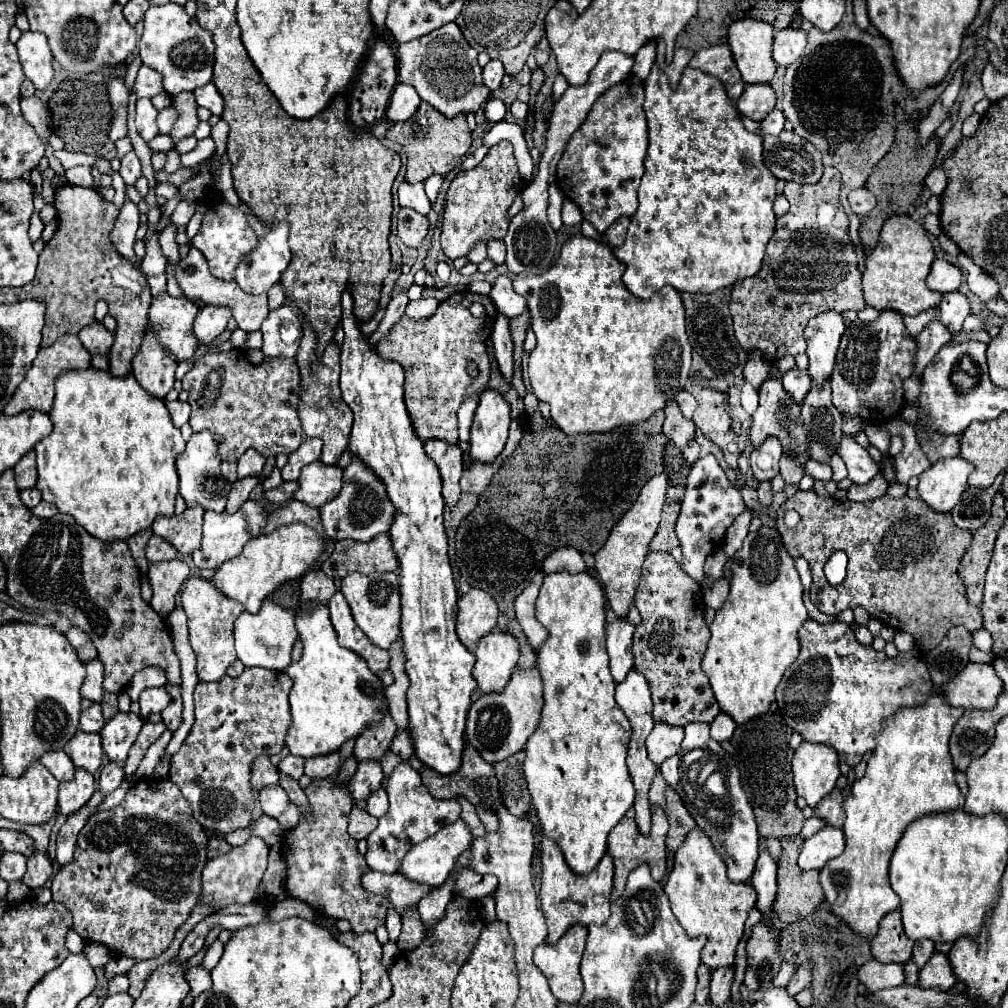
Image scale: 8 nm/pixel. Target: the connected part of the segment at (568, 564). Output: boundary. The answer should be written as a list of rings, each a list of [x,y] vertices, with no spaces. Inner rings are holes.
[[[571,548],[555,550],[555,554],[551,554],[547,558],[547,562],[543,562],[543,572],[545,574],[551,574],[551,572],[579,574],[583,570],[585,570],[585,562],[583,562],[581,554],[577,550],[571,550]]]

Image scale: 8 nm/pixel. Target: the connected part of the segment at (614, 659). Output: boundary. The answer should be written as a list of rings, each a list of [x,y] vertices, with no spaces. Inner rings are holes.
[[[617,618],[615,622],[605,626],[607,634],[607,654],[611,660],[611,674],[615,682],[623,682],[627,672],[633,668],[633,654],[631,654],[631,642],[633,642],[635,624],[627,618]]]

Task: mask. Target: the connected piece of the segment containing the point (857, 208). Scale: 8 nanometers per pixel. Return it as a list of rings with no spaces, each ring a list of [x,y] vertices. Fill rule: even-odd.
[[[859,188],[859,190],[853,190],[849,194],[849,204],[857,216],[865,218],[875,208],[875,196],[869,190]]]

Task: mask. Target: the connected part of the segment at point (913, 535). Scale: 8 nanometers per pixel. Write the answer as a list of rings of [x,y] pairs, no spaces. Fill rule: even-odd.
[[[797,490],[791,498],[785,500],[785,504],[781,504],[777,512],[777,530],[783,538],[783,546],[787,548],[787,552],[793,558],[805,558],[809,562],[811,574],[813,574],[811,600],[823,614],[837,616],[839,612],[847,608],[853,610],[857,606],[863,606],[873,618],[881,620],[883,624],[911,634],[925,652],[939,646],[939,642],[945,638],[951,626],[965,626],[971,632],[983,628],[981,606],[969,604],[965,582],[959,578],[959,572],[957,572],[959,562],[965,550],[969,548],[973,536],[971,532],[957,528],[949,512],[947,514],[935,512],[921,498],[911,500],[909,496],[903,496],[895,500],[891,496],[883,496],[883,498],[861,504],[861,502],[851,502],[851,500],[837,502],[831,496],[815,494],[815,490],[807,490],[807,492]],[[789,508],[797,510],[801,516],[801,522],[795,528],[787,528],[783,524],[783,514]],[[837,550],[843,550],[849,561],[847,576],[843,584],[833,586],[827,582],[823,574],[823,566]]]

